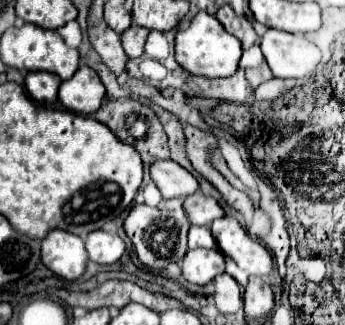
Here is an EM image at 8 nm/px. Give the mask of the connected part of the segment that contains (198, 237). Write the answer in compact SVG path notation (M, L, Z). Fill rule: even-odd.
M190 227L188 233L188 247L190 249L216 249L216 241L212 239L212 233L208 231L208 227Z

